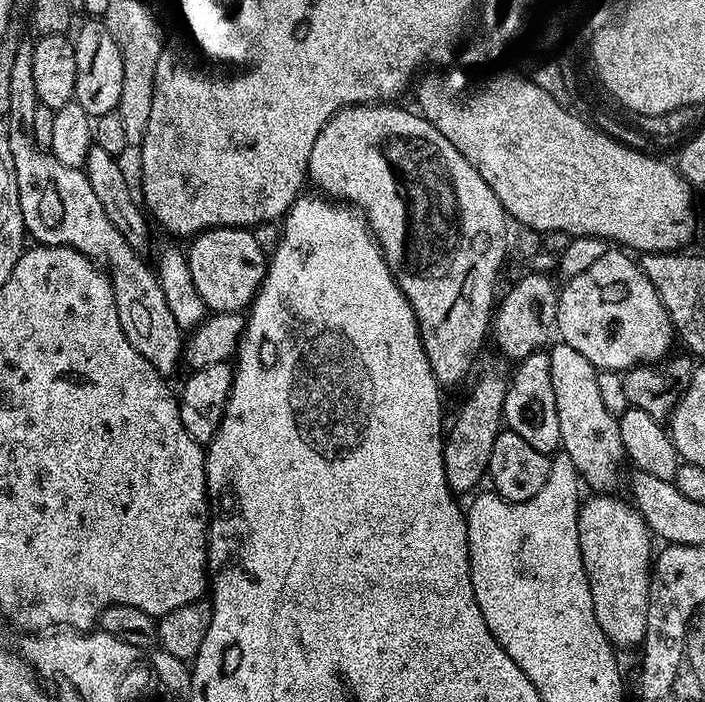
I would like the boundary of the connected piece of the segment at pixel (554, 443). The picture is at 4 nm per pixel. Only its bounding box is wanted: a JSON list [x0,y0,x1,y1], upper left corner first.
[503,350,561,457]

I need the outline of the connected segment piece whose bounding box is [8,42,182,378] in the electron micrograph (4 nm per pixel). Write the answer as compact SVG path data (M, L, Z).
M20 42L16 45L14 66L10 70L10 110L8 111L8 141L10 158L14 158L14 170L18 178L18 202L22 206L24 231L33 236L36 244L66 246L78 250L91 260L102 262L108 273L108 281L114 290L114 302L122 330L130 338L130 346L154 366L160 375L172 378L176 367L182 364L182 329L170 314L166 294L162 294L160 280L153 265L144 261L145 257L122 238L122 234L106 218L98 194L90 186L84 170L62 166L47 148L40 148L34 142L31 128L34 113L41 104L34 90L34 54L32 44Z

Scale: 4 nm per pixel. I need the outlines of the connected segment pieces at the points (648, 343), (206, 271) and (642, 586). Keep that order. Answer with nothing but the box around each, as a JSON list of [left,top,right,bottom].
[[556,250,677,373],[186,228,269,313],[579,494,654,647]]

